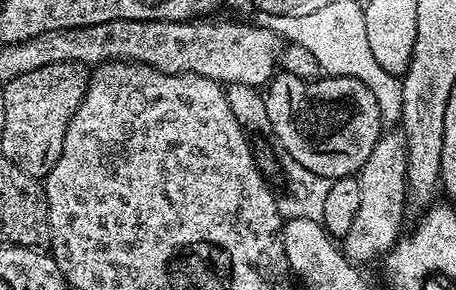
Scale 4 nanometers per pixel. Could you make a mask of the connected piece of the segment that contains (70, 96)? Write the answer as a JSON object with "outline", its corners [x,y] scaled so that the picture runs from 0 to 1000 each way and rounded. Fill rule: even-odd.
{"outline":[[[127,214],[81,234],[55,259],[59,283],[94,283],[59,352],[59,407],[68,417],[68,479],[37,534],[39,555],[70,593],[110,593],[138,521],[138,472],[158,431],[156,403],[175,390],[195,307],[193,231],[171,214]],[[193,269],[193,283],[191,283]]]}

